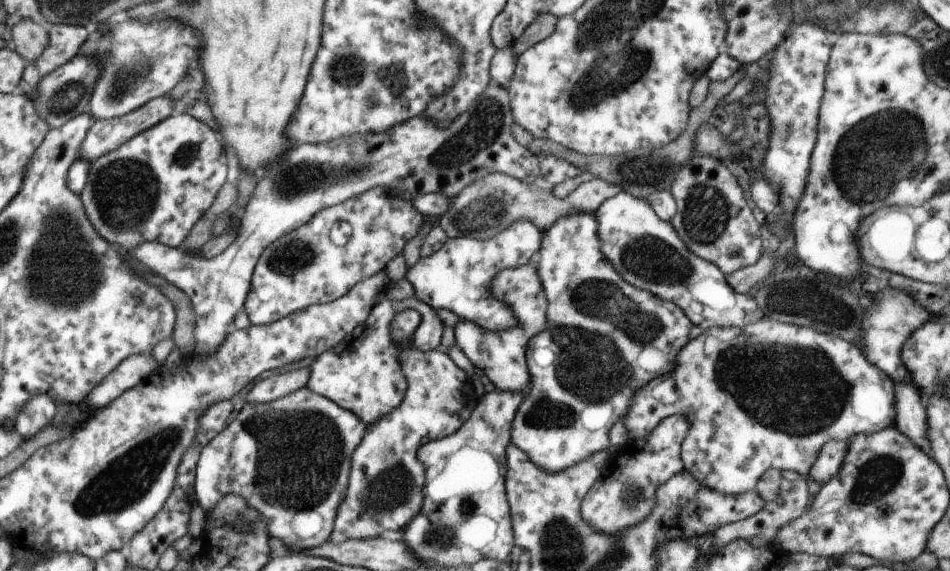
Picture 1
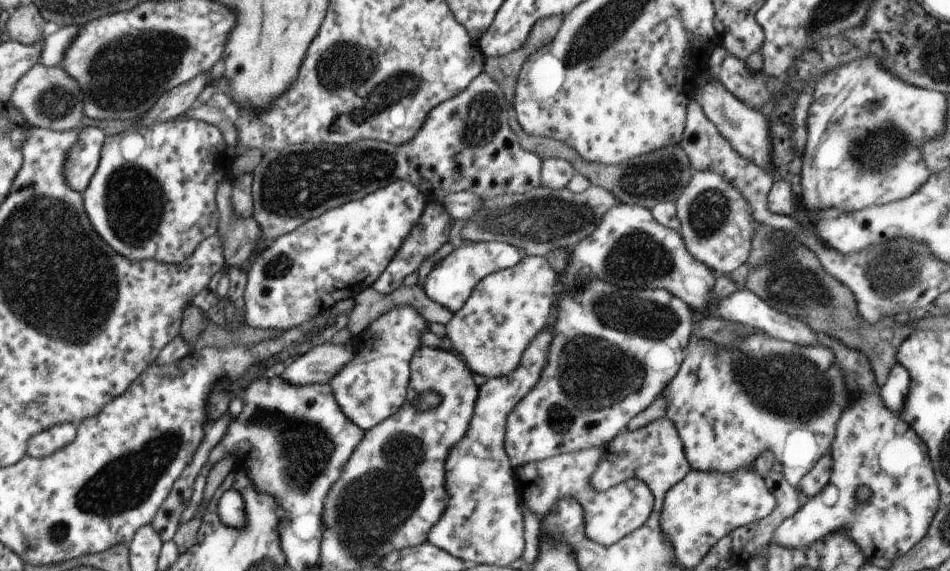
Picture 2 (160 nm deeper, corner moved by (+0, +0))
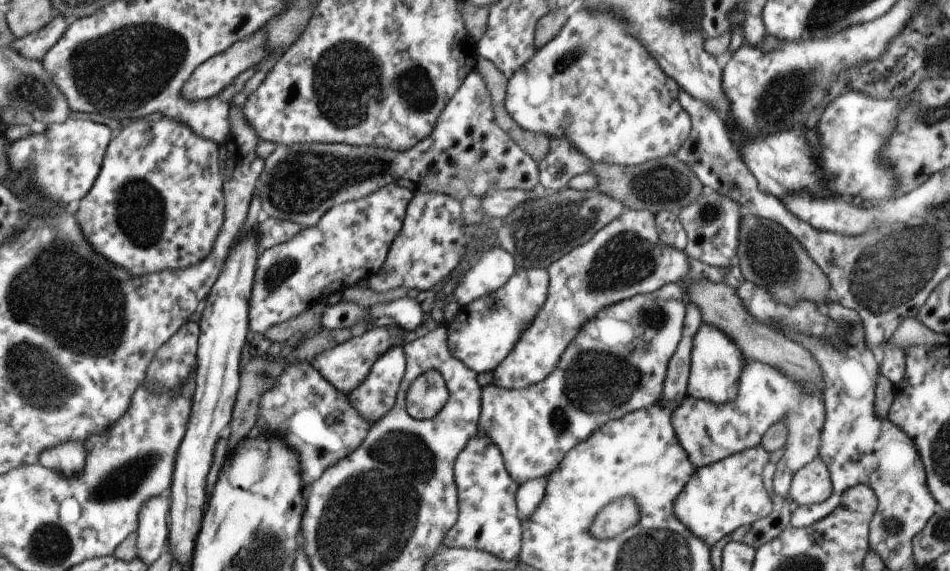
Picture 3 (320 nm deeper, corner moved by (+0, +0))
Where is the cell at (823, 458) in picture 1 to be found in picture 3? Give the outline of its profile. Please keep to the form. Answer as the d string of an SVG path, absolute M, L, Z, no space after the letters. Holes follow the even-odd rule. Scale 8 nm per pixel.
M816 456L793 474L787 499L799 506L808 506L825 500L831 491L827 467Z

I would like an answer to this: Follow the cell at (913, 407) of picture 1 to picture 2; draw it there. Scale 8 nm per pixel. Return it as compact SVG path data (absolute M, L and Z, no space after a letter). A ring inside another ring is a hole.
M893 363L890 371L887 373L883 386L880 386L878 392L883 404L890 412L897 414L900 411L909 384L908 372L901 364Z

